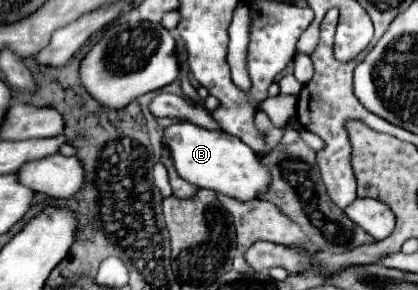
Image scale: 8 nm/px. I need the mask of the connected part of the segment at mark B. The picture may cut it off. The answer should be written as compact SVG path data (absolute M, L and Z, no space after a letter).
M188 121L164 129L164 143L170 147L174 167L182 179L212 191L220 191L238 201L258 199L270 189L270 171L262 159L238 137L224 131L210 131Z

